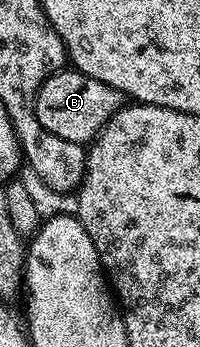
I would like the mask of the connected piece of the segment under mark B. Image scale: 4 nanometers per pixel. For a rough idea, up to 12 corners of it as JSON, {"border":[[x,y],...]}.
{"border":[[75,70],[40,84],[36,117],[87,145],[122,107],[122,93]]}

